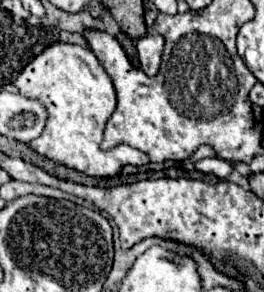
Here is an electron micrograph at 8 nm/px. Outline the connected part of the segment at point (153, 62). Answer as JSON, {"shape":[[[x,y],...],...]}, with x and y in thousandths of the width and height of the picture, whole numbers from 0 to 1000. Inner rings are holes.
{"shape":[[[553,116],[523,137],[515,171],[523,171],[530,226],[553,247],[553,260],[591,260],[606,233],[614,164],[621,164],[621,130],[606,116]]]}

